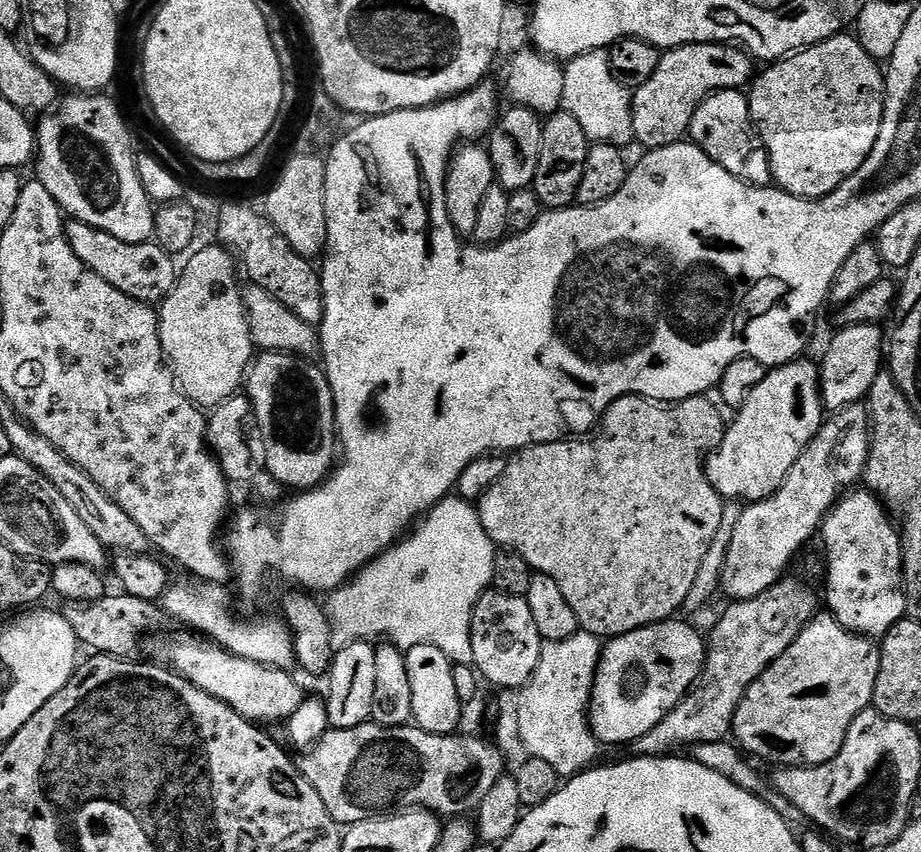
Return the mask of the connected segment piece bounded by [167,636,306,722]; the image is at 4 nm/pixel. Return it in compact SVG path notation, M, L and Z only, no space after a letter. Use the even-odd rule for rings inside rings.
M182 636L169 646L167 663L172 671L198 686L198 690L206 690L206 694L226 702L247 720L287 722L294 710L298 710L298 706L305 700L305 693L300 693L295 678L287 676L290 674L285 669L247 661L246 658L238 657L207 639L196 639L198 640Z

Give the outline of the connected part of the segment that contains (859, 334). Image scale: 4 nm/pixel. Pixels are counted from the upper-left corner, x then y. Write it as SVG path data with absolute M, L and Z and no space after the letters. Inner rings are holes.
M849 324L839 329L840 333L828 344L824 352L824 361L819 361L820 397L824 400L825 409L835 414L842 408L849 408L852 404L859 404L867 397L870 386L874 386L874 378L886 364L886 332L879 324Z

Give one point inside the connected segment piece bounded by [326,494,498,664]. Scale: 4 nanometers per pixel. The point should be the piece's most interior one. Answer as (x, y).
(421, 592)

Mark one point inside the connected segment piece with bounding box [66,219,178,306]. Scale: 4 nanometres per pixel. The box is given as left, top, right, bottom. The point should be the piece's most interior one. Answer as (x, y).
(145, 272)

